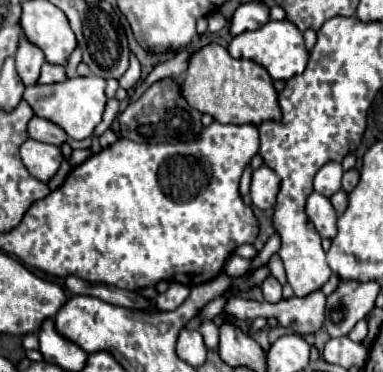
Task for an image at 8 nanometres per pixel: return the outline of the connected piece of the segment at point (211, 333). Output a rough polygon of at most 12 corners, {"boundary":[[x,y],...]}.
{"boundary":[[204,319],[198,331],[208,349],[218,347],[218,327],[214,321]]}

